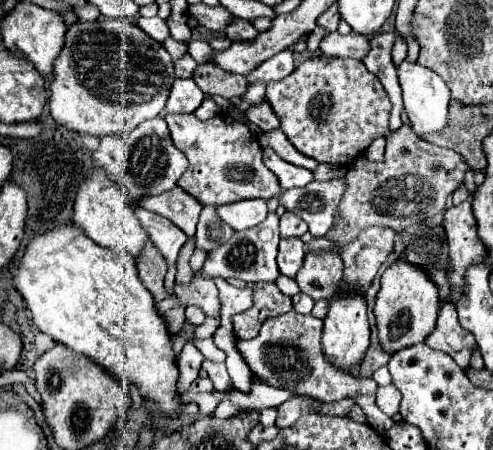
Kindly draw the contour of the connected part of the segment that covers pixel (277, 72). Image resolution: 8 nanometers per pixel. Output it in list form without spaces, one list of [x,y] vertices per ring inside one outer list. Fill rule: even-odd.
[[[286,49],[274,57],[270,57],[268,61],[264,61],[262,65],[258,65],[258,69],[254,69],[250,75],[246,75],[248,83],[252,85],[254,81],[278,81],[284,79],[286,75],[290,75],[294,71],[294,57],[292,51]]]

